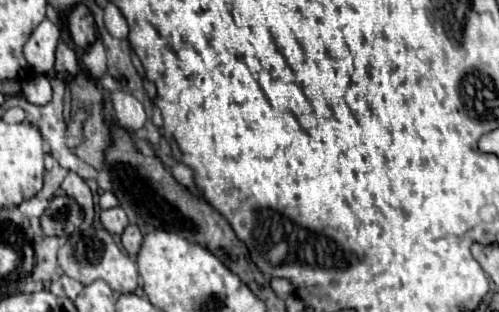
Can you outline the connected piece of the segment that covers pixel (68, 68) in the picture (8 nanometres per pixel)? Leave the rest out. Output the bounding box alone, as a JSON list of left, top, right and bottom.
[56,40,80,74]

